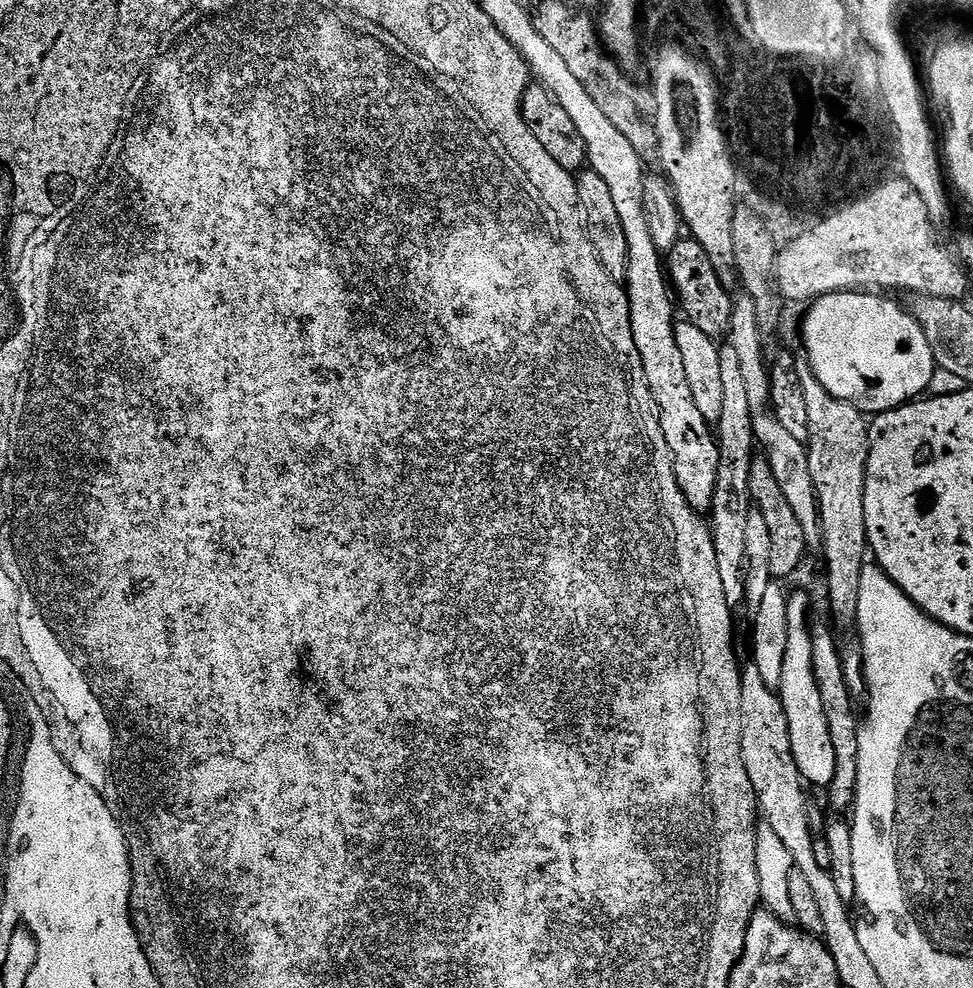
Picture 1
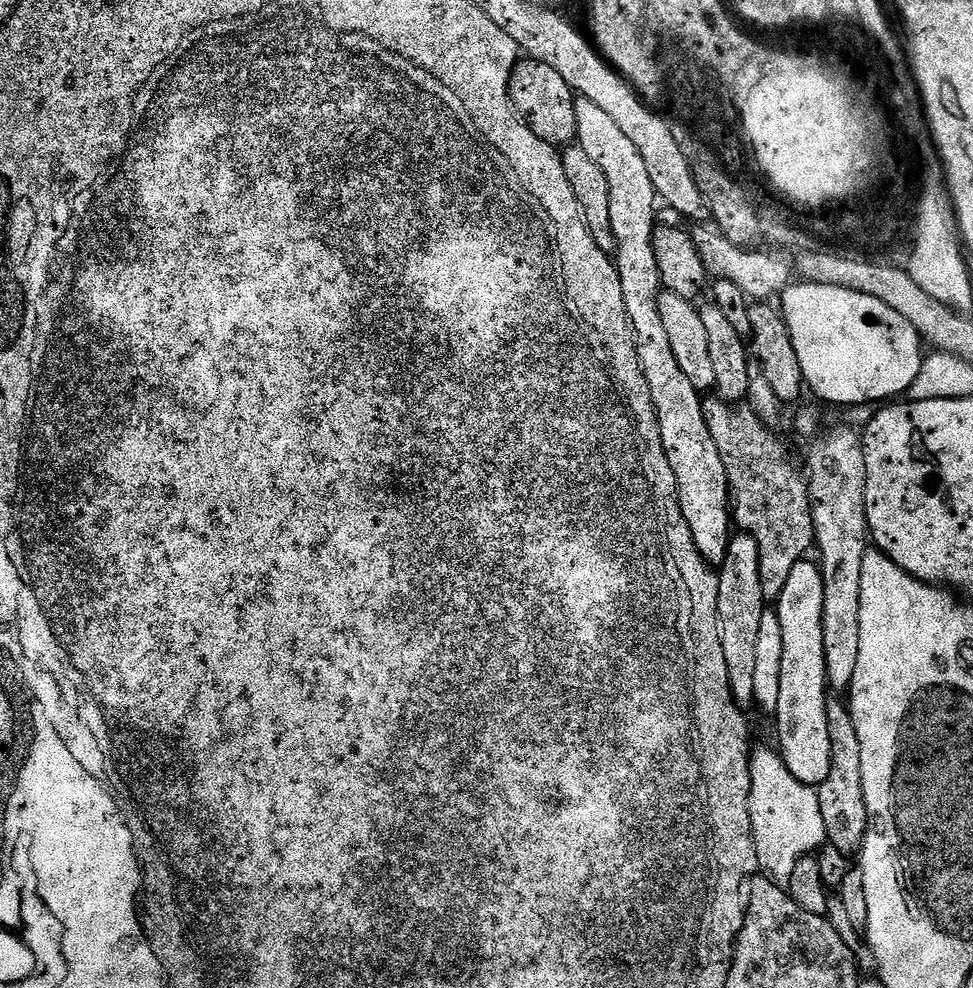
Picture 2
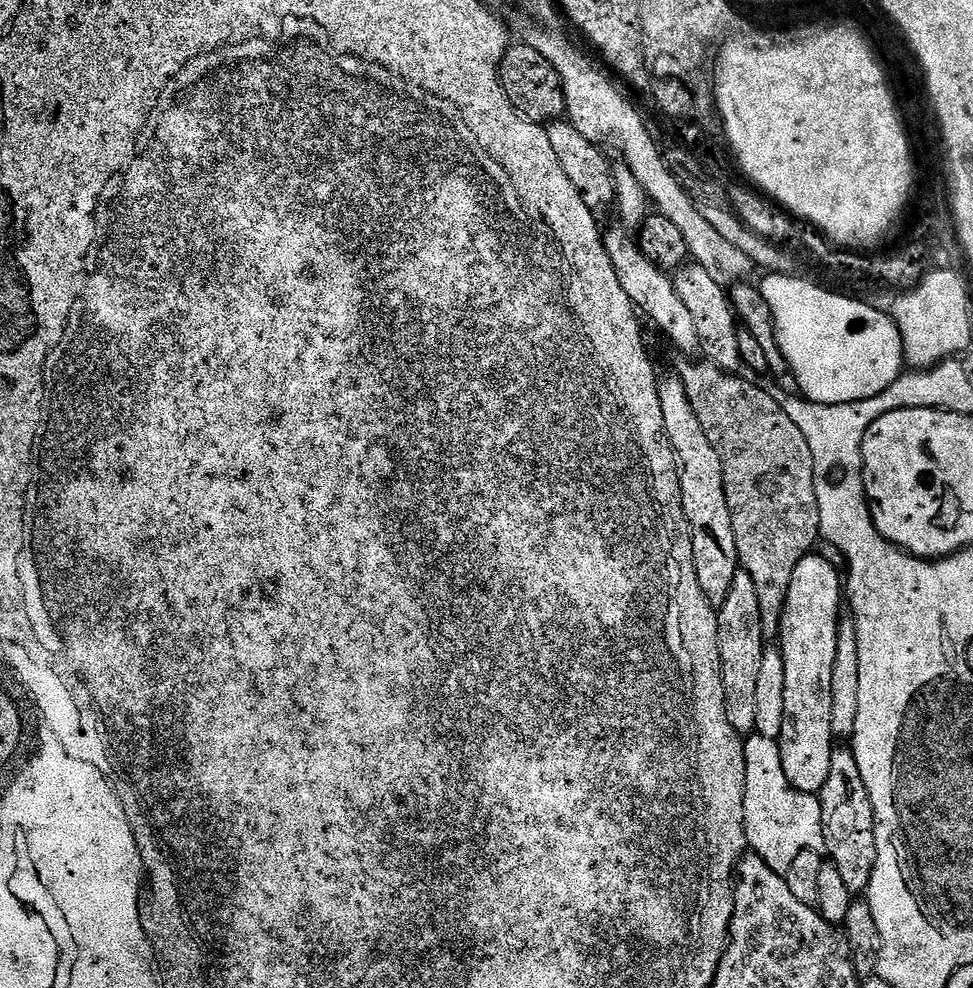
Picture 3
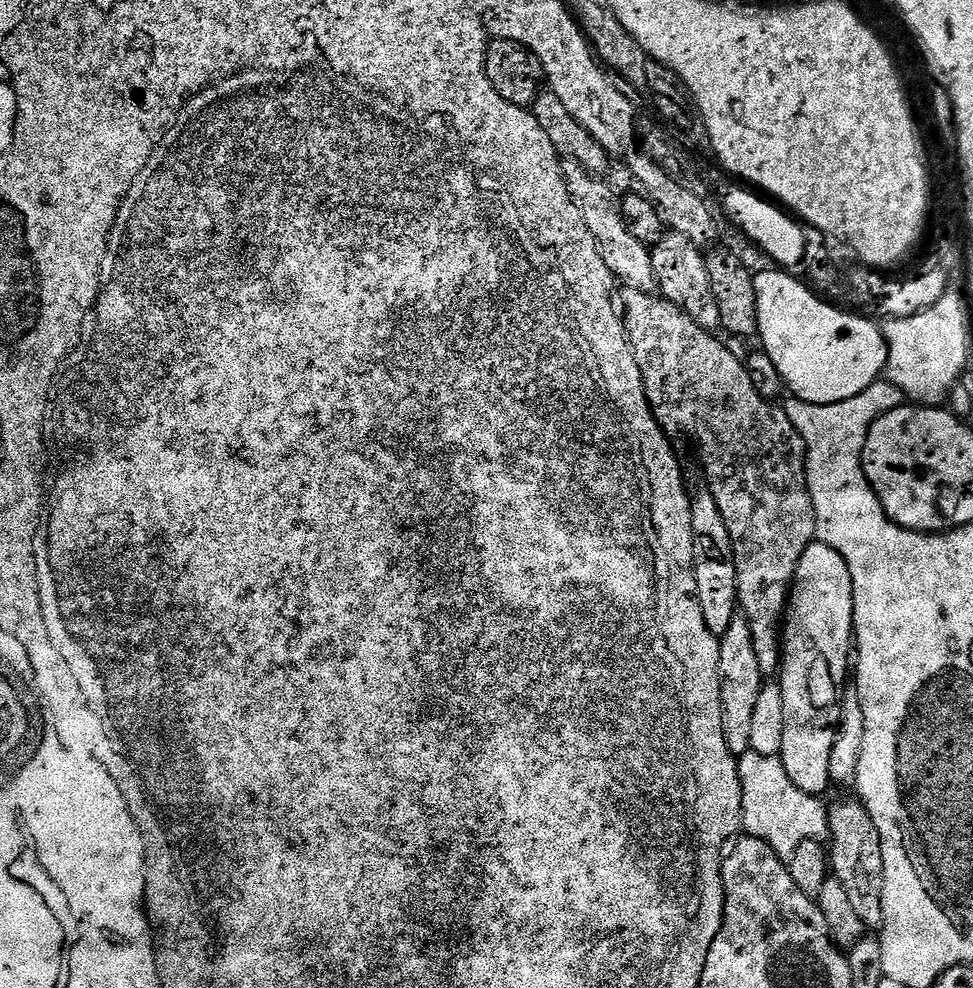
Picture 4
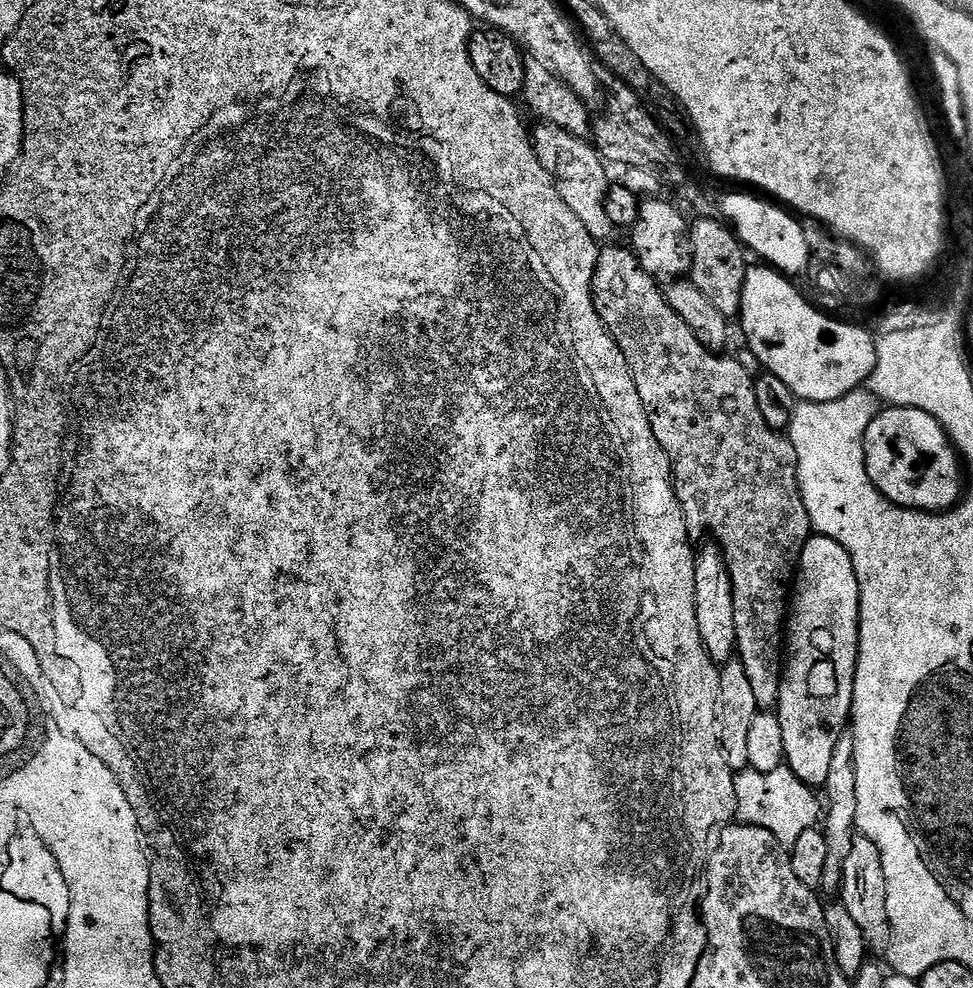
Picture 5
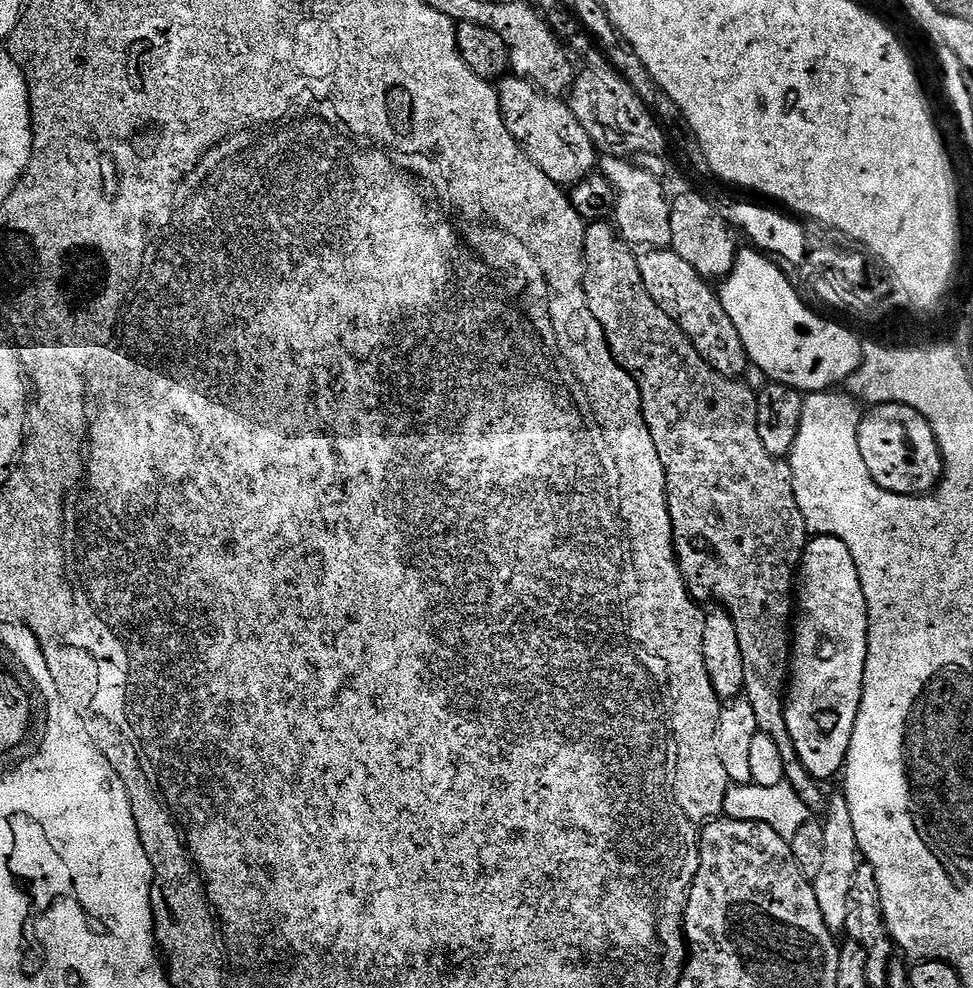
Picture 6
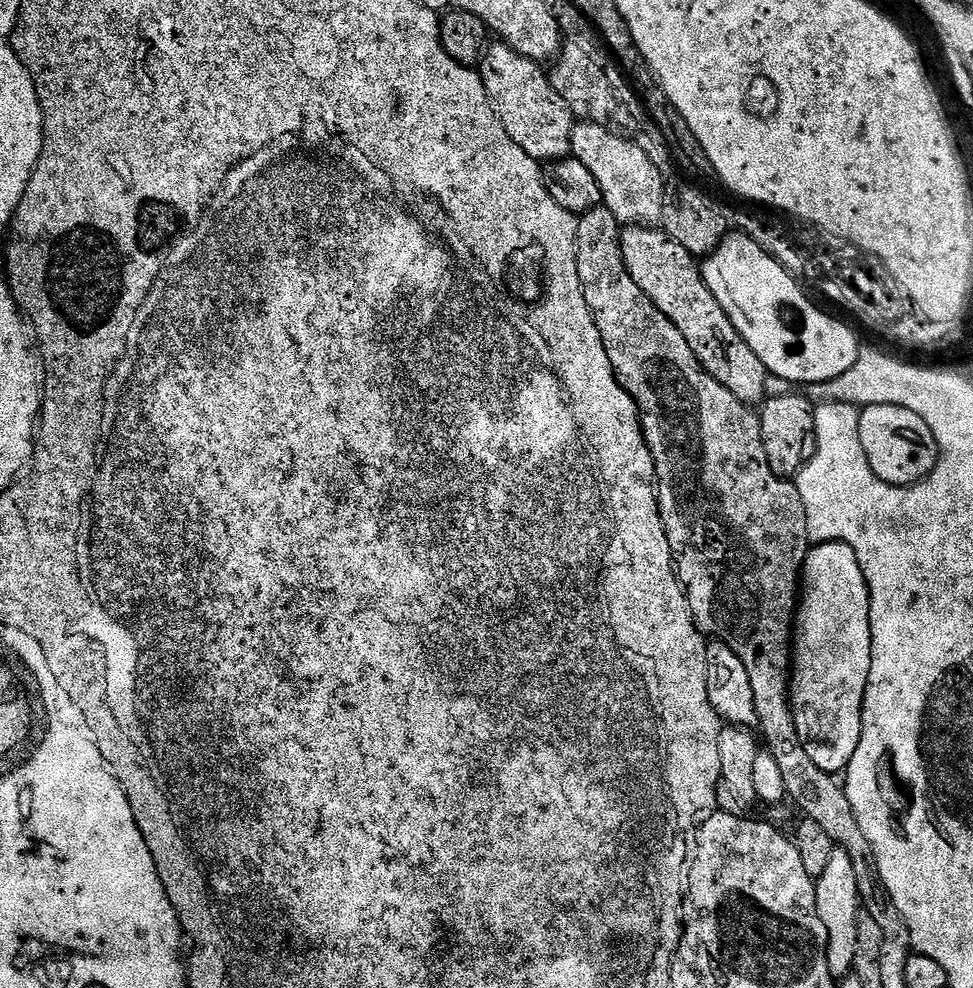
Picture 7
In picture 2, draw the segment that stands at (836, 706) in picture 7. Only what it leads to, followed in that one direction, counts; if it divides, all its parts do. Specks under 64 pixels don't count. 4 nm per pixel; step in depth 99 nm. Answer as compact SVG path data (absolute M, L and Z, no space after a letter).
M808 558L800 560L798 566L790 570L786 587L774 604L778 622L782 622L782 687L774 720L776 732L780 735L778 751L786 762L786 770L790 770L798 782L818 786L826 782L826 774L830 774L830 730L826 730L826 702L830 699L830 689L826 674L826 645L822 642L822 602L826 599L824 572L819 563L811 564L810 561Z

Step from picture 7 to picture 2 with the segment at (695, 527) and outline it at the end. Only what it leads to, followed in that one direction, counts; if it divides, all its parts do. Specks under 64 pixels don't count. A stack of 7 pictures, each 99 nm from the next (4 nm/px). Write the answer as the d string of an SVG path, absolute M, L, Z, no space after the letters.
M719 398L704 400L704 417L706 426L714 438L714 446L722 454L722 462L728 475L730 507L735 527L750 534L758 542L760 569L762 570L762 594L765 601L775 602L780 599L782 589L786 587L786 578L790 570L798 566L800 560L813 551L815 541L814 518L812 517L812 499L808 493L808 481L805 473L792 461L788 448L780 436L775 436L773 429L760 419L760 415L750 406L737 410L733 405L724 403Z

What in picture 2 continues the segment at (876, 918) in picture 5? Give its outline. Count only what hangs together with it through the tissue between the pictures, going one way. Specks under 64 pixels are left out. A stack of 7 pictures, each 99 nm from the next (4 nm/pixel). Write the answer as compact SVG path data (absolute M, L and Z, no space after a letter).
M832 698L826 702L826 730L830 730L830 774L826 774L826 782L818 785L818 802L822 806L822 822L826 822L828 844L851 857L863 848L868 829L866 794L862 790L862 745L858 742L858 729L850 714L845 715L844 720L836 720L836 700Z

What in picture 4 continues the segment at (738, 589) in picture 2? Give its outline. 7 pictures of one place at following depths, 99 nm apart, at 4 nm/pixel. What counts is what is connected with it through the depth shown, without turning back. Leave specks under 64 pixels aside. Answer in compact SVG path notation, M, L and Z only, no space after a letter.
M737 614L734 622L730 622L724 635L720 637L718 674L722 698L722 730L726 738L726 746L733 756L739 758L750 749L750 722L762 687L762 673L758 666L758 658L754 655L750 626L745 622L743 615Z

